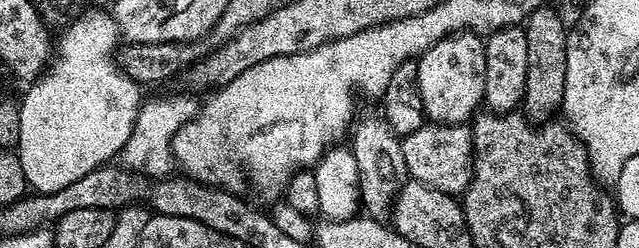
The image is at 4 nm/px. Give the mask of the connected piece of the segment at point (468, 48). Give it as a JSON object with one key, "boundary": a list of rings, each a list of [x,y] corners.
{"boundary":[[[460,32],[437,42],[417,60],[417,84],[424,117],[432,124],[462,124],[476,115],[475,107],[484,103],[486,43],[482,35]]]}

